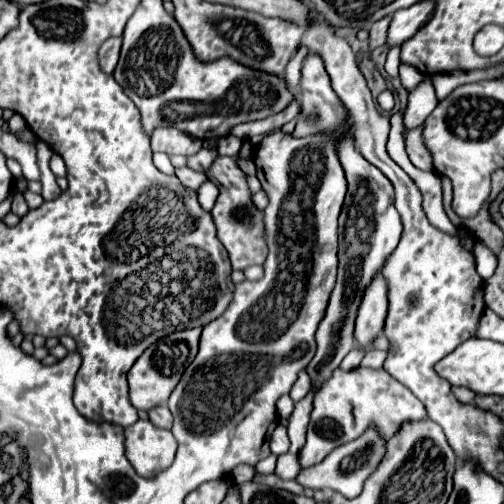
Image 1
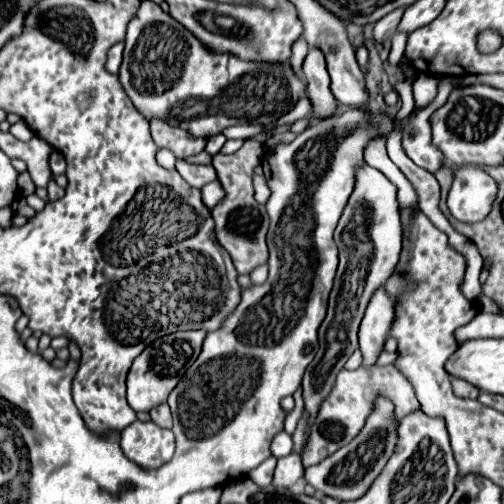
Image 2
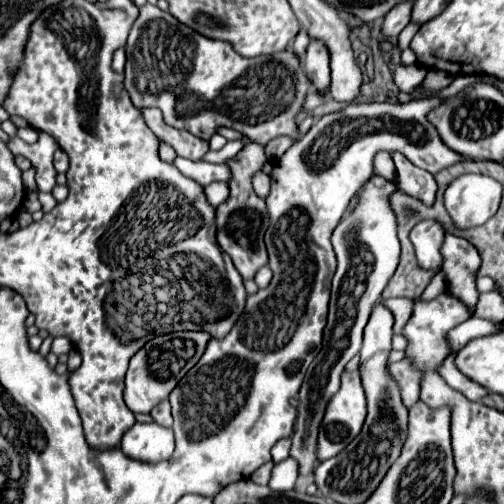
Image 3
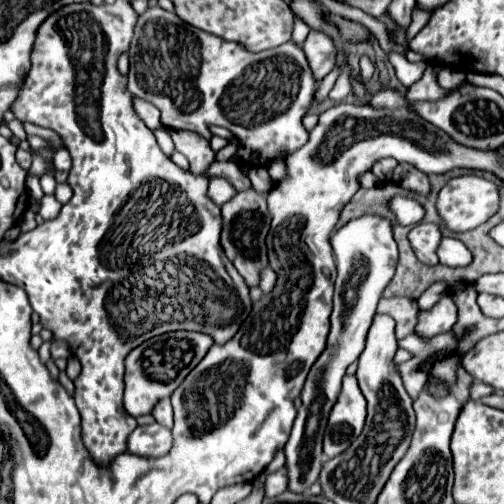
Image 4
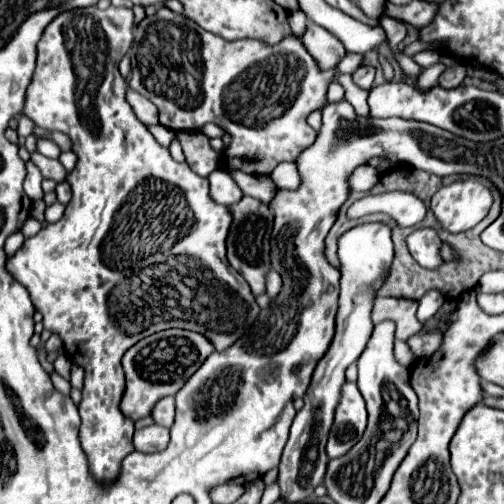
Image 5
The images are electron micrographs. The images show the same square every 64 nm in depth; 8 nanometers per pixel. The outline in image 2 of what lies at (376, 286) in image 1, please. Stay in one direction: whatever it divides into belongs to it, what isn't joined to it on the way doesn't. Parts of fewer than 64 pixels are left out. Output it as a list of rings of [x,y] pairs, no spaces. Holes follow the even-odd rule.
[[[380,288],[364,314],[360,326],[360,350],[362,350],[362,366],[376,366],[378,356],[384,352],[384,342],[390,334],[390,326],[394,320],[394,304],[386,296],[384,288]]]

